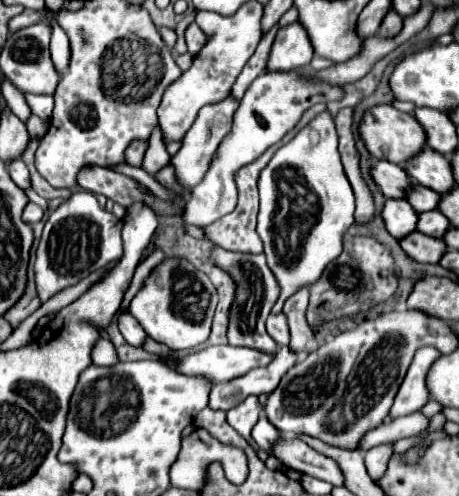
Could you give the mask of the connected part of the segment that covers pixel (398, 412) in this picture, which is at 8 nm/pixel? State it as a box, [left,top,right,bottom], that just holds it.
[390,348,440,418]

